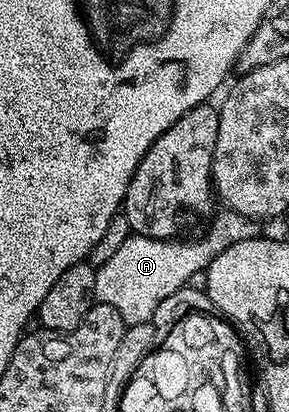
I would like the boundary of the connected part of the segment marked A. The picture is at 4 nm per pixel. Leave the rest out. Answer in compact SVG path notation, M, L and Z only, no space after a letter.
M229 208L221 211L221 214L219 211L207 223L209 226L204 238L196 238L193 242L129 233L128 239L104 263L99 263L95 267L95 301L114 307L118 311L118 316L122 316L125 327L143 322L151 323L155 310L162 300L187 287L195 274L203 275L211 262L219 254L226 252L226 248L230 248L230 244L238 244L242 240L257 237L257 223L253 219Z

